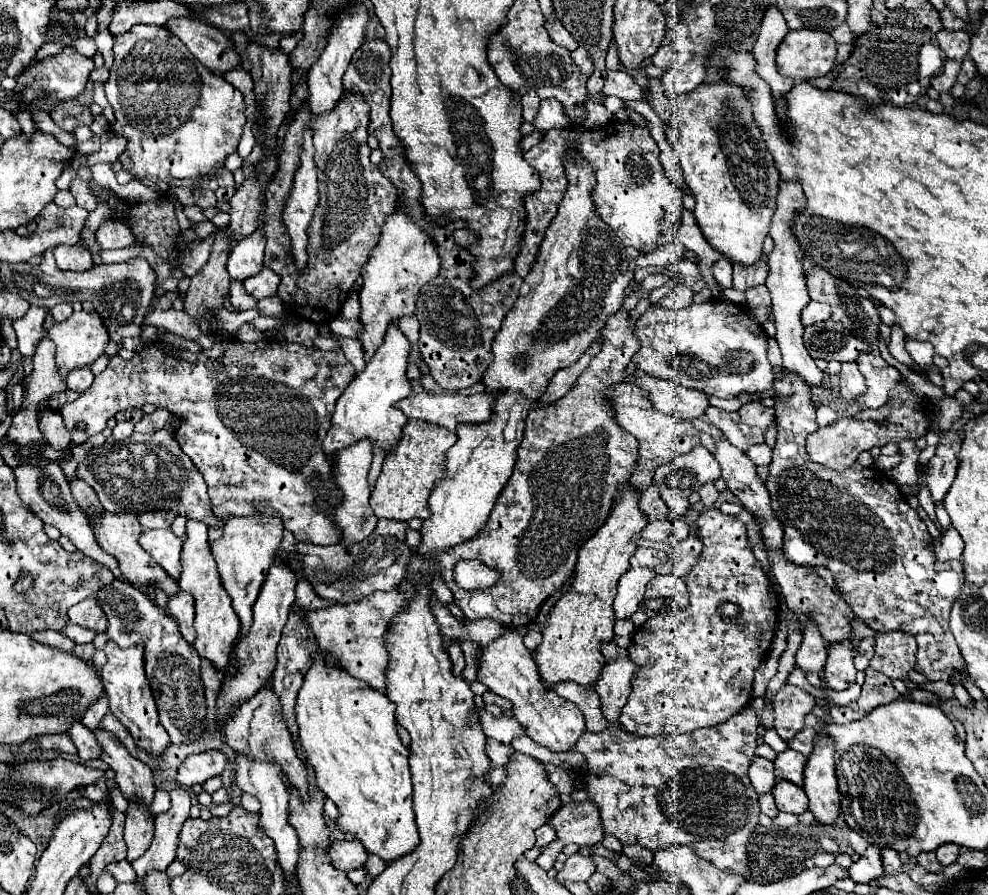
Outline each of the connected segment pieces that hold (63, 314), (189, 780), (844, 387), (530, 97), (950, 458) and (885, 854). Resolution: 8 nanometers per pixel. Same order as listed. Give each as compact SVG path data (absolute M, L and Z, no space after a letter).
M60 303L60 305L54 305L54 307L50 309L50 313L52 313L52 317L60 323L60 321L64 321L64 319L68 319L68 317L72 315L72 305L70 305L70 303Z
M204 751L190 755L178 767L178 775L174 777L174 783L186 789L194 785L202 785L206 779L220 775L224 765L226 765L226 755L222 751Z
M844 363L842 365L838 389L846 401L854 401L854 399L858 399L858 395L864 393L864 377L858 371L856 363Z
M534 91L524 93L522 95L522 117L524 117L524 121L530 123L536 117L538 109L540 109L540 97Z
M938 445L936 455L926 463L926 467L928 467L926 483L928 483L928 489L934 497L934 501L938 503L944 499L944 495L948 493L948 489L956 477L956 469L958 469L956 453L948 445Z
M882 849L880 851L880 855L882 855L882 865L884 865L884 869L886 869L886 873L898 873L900 869L902 869L902 861L900 861L900 857L898 857L898 853L896 851L890 851L890 849Z

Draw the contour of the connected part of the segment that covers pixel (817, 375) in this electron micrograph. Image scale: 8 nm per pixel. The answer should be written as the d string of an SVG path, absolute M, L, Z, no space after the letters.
M778 181L778 195L776 195L776 209L772 215L770 223L770 237L774 239L774 251L768 255L768 279L766 287L772 293L772 313L774 313L774 327L776 327L776 341L782 351L784 359L784 369L788 373L798 375L806 385L810 387L824 387L826 379L824 373L816 367L814 359L808 355L808 351L802 345L802 323L800 323L800 313L802 309L810 303L806 281L804 281L804 271L802 271L802 259L804 259L804 249L798 245L796 235L792 233L794 225L794 215L802 213L806 207L806 197L802 191L802 185L798 181Z

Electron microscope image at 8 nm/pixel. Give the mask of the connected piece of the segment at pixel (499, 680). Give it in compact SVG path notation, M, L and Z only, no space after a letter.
M508 629L504 635L494 639L486 647L480 647L480 657L476 663L476 681L484 683L496 695L514 703L514 717L526 729L532 741L556 753L574 749L580 735L586 731L584 715L576 705L564 701L556 693L546 693L546 689L542 689L542 681L538 681L538 669L534 665L534 659L516 631L510 633Z

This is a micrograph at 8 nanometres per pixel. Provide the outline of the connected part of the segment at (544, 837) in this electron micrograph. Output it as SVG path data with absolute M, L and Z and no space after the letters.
M550 825L536 829L536 847L546 847L556 839L556 831Z

